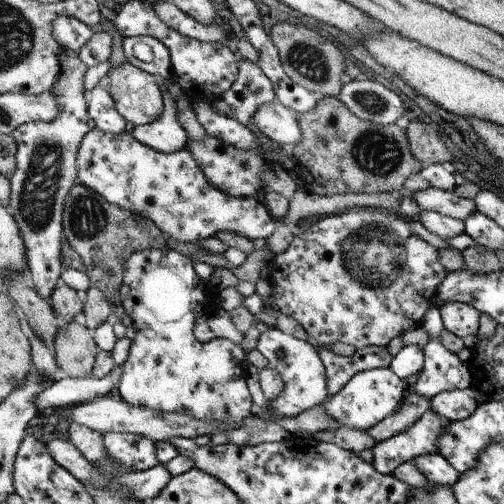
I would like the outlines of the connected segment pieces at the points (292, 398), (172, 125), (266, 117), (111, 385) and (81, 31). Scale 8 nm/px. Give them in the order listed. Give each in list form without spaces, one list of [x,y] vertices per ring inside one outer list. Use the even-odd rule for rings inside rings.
[[[273,327],[262,332],[256,349],[268,360],[268,367],[276,370],[284,378],[285,391],[276,401],[271,403],[276,415],[281,418],[296,417],[310,408],[320,407],[327,401],[329,393],[325,367],[318,355],[317,348]],[[280,351],[284,352],[284,358],[276,356]]]
[[[158,74],[154,76],[162,92],[163,113],[154,123],[142,126],[136,125],[132,130],[132,136],[141,144],[160,153],[181,151],[188,142],[188,134],[180,124],[177,106],[172,94],[168,93],[165,79]]]
[[[277,100],[263,105],[254,116],[253,124],[261,134],[287,149],[293,149],[303,140],[297,115]]]
[[[114,368],[108,376],[102,379],[87,375],[83,378],[68,377],[63,380],[52,381],[48,387],[36,398],[36,407],[62,408],[80,405],[90,400],[111,395],[121,376],[121,368]]]
[[[59,17],[53,23],[54,39],[62,49],[78,53],[93,36],[92,30],[76,18]]]

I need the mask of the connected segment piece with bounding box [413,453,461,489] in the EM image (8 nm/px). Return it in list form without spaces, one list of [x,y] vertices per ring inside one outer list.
[[[439,453],[419,457],[413,464],[416,464],[430,484],[435,486],[441,485],[443,488],[450,489],[461,479],[461,474]]]

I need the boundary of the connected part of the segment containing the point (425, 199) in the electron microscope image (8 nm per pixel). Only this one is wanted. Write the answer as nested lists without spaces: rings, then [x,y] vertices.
[[[426,188],[412,194],[414,202],[420,211],[435,211],[439,214],[464,221],[475,210],[472,199],[464,199],[453,191],[442,191],[436,188]]]

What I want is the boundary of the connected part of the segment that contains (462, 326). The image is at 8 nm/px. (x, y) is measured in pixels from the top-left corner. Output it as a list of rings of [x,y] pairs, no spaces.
[[[454,302],[444,303],[437,309],[441,313],[443,326],[452,335],[462,340],[472,340],[480,328],[481,314],[472,305]]]

